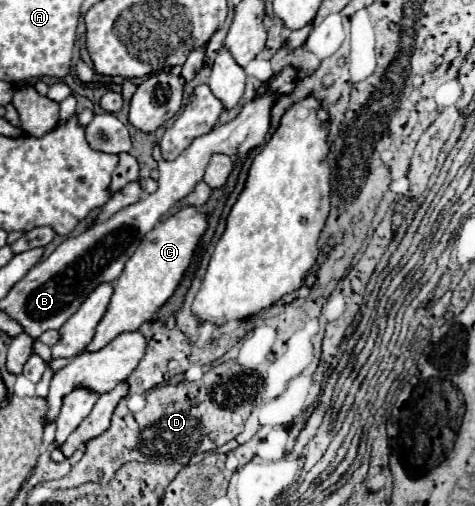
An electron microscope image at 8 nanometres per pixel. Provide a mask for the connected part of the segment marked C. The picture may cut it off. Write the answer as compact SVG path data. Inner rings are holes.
M182 206L142 238L138 250L126 262L120 278L114 282L114 294L110 306L104 318L100 320L100 326L96 328L94 340L88 344L88 350L100 350L108 342L112 342L118 334L134 332L144 322L150 322L154 318L154 314L178 288L184 272L192 262L194 250L206 230L208 230L206 212L202 212L202 208L196 206Z

